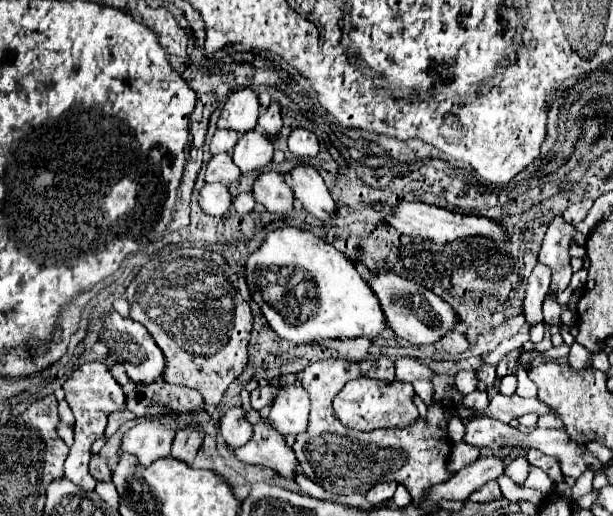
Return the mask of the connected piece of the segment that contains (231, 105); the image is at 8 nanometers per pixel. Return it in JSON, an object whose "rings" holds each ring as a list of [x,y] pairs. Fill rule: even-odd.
{"rings":[[[243,88],[235,94],[231,94],[221,110],[219,128],[235,130],[239,136],[253,130],[259,120],[259,100],[257,94],[251,88]]]}

